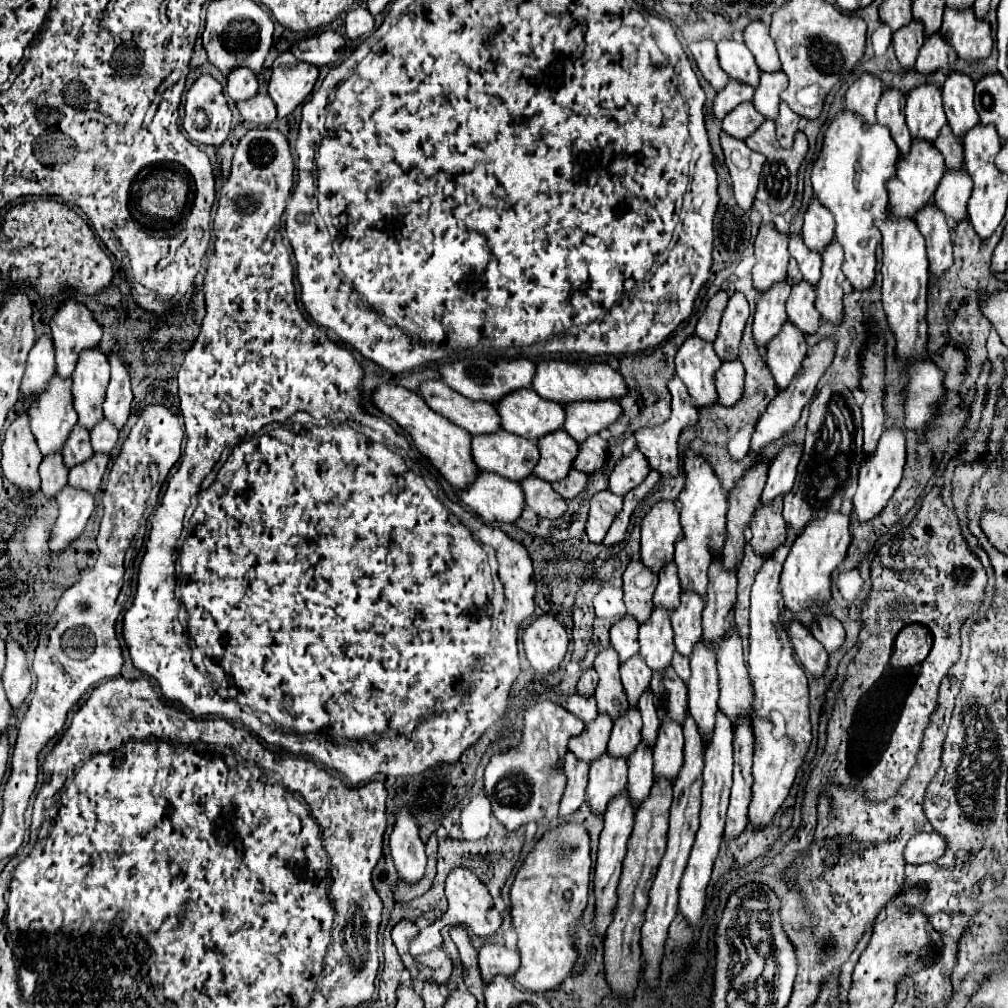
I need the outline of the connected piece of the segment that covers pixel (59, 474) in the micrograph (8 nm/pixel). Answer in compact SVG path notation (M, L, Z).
M52 454L50 458L42 460L40 478L42 478L42 492L46 498L56 498L56 494L66 486L68 470L62 462L60 454Z

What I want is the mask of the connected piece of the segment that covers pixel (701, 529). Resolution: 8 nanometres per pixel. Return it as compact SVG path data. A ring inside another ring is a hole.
M686 450L684 454L684 470L686 470L686 486L680 494L680 524L684 530L682 542L676 546L676 566L680 576L682 590L698 592L702 598L706 598L706 586L708 586L708 568L712 560L720 556L720 550L726 542L726 512L728 512L728 500L722 492L722 486L712 472L710 464L696 452Z

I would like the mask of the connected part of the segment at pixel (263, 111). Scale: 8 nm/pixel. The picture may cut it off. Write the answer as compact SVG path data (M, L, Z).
M256 94L254 98L250 98L250 102L238 102L236 108L244 120L260 126L268 126L276 120L276 106L270 96Z

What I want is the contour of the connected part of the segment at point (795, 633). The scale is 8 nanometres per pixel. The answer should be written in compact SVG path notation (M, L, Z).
M798 620L790 622L790 634L798 660L802 662L802 668L812 676L822 676L828 670L826 650L812 638L812 634Z

